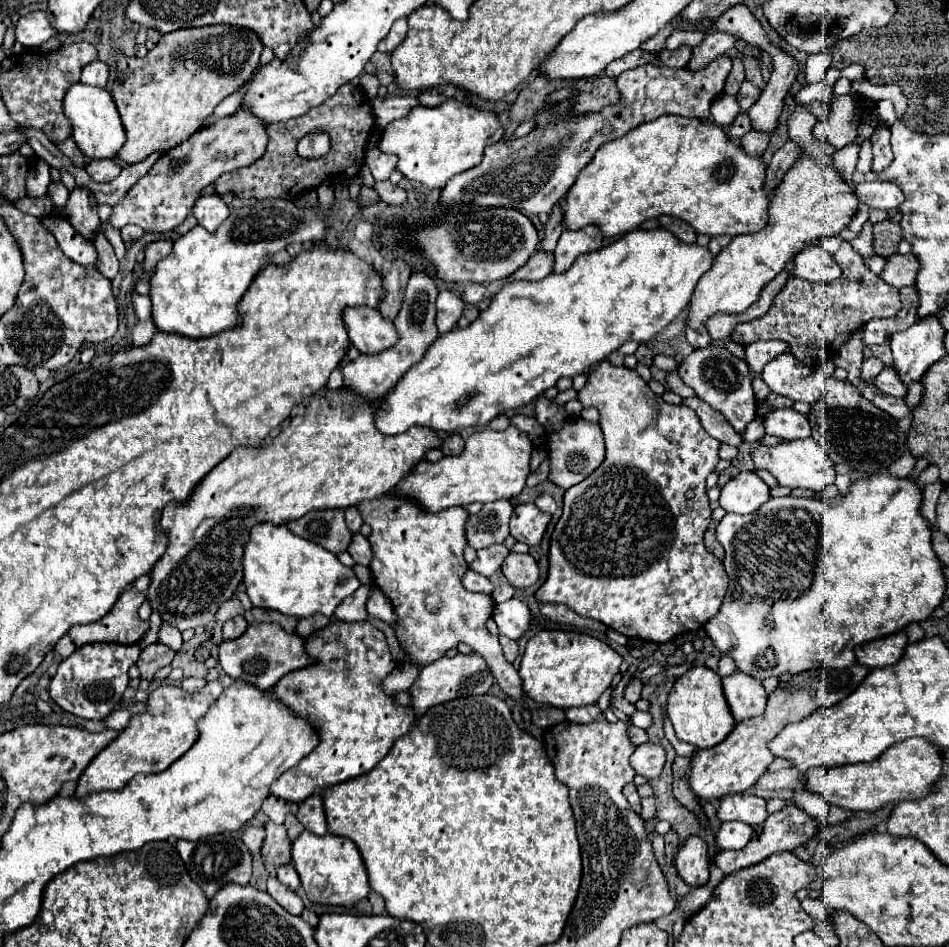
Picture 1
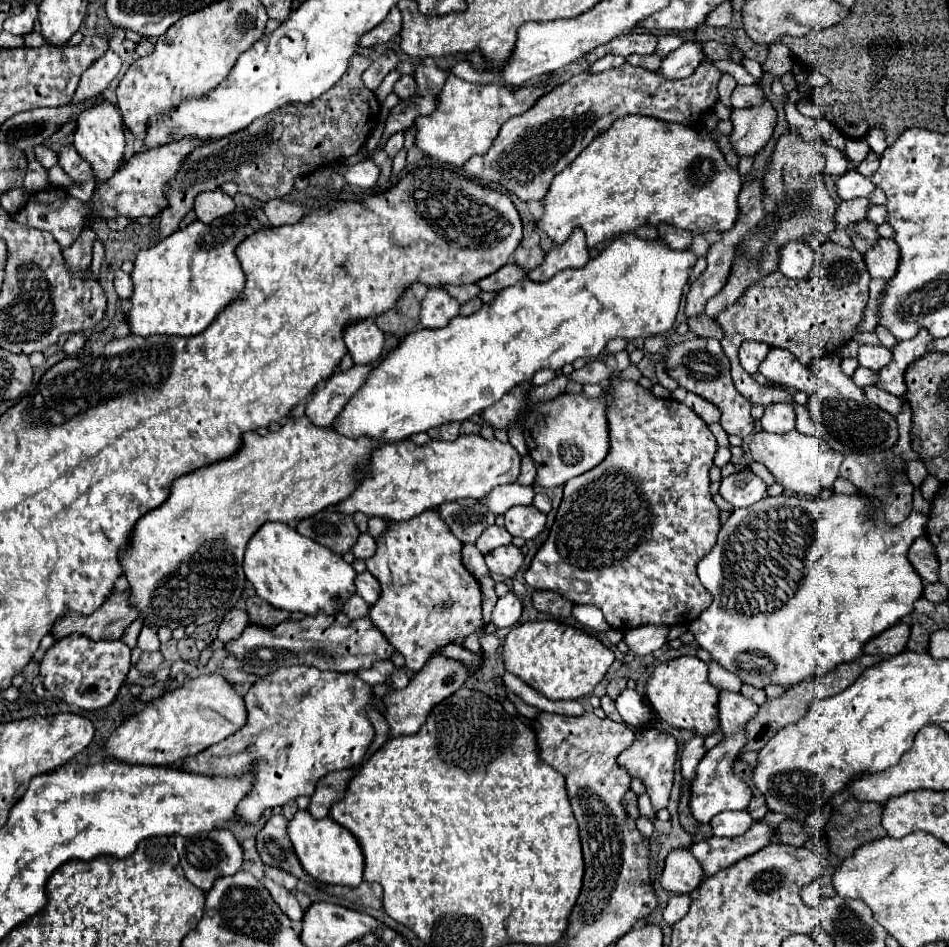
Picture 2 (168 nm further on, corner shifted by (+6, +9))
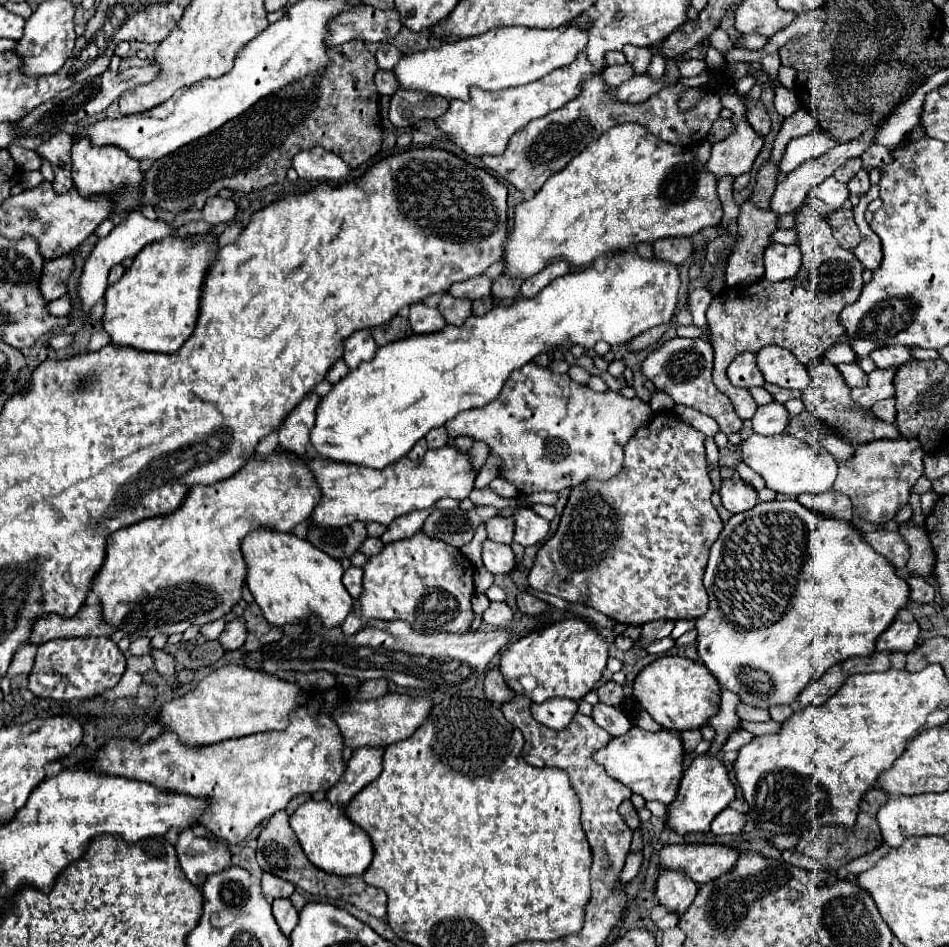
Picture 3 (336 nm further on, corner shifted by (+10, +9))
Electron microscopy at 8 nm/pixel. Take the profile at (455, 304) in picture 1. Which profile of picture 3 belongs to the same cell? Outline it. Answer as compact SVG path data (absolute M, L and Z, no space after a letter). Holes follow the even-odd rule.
M425 303L411 305L409 321L415 333L435 333L447 325L445 317L437 311L437 307L429 307Z

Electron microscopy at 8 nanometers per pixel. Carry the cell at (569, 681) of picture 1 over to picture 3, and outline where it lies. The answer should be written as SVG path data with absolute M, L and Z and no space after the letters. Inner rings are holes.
M571 617L543 625L529 635L509 643L507 649L501 653L499 669L505 683L515 693L523 693L535 703L543 703L553 697L579 701L601 679L607 659L609 653L605 639L585 621Z

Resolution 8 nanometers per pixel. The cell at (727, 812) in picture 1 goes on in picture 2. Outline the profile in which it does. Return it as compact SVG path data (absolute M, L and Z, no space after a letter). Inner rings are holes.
M721 691L721 695L719 695L719 719L721 719L723 739L721 739L721 743L717 747L713 747L713 749L709 749L705 753L705 757L699 761L699 765L695 769L695 779L691 781L689 809L691 809L691 815L699 823L709 823L711 817L721 813L721 811L741 811L741 809L747 809L747 805L749 805L753 795L751 795L751 789L747 787L747 783L743 783L733 773L733 761L739 755L739 751L743 749L743 745L747 743L745 725L749 723L751 717L755 717L757 709L759 707L753 701L745 699L741 693Z

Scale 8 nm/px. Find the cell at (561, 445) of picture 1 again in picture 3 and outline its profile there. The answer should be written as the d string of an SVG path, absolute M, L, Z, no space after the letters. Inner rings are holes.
M531 361L519 371L513 371L513 375L507 379L503 391L495 401L491 401L485 407L459 413L455 419L445 423L445 427L451 437L469 435L477 441L487 443L491 447L491 453L503 459L501 475L515 483L519 493L537 493L571 489L591 477L613 477L623 463L623 445L639 427L649 423L651 415L651 407L639 397L627 399L611 389L607 389L605 393L595 393L587 385L571 381L569 375L551 373L549 369L541 369Z

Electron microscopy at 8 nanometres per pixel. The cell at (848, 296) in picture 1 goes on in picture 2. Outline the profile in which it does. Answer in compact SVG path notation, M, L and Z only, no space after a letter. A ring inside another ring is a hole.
M823 243L819 249L819 261L805 279L785 279L781 273L771 273L753 283L737 303L725 307L715 321L723 329L721 347L731 361L731 379L745 399L767 407L775 403L779 395L771 393L771 387L757 385L751 377L743 377L743 369L737 359L737 351L743 341L761 341L771 347L791 351L803 365L813 363L823 355L835 353L843 343L857 335L857 327L865 315L869 301L869 273L863 255L857 249L841 247L837 243Z

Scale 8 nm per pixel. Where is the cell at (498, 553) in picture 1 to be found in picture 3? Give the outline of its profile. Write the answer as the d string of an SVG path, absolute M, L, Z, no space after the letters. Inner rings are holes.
M493 517L485 523L487 539L511 545L513 541L513 519L511 517Z

